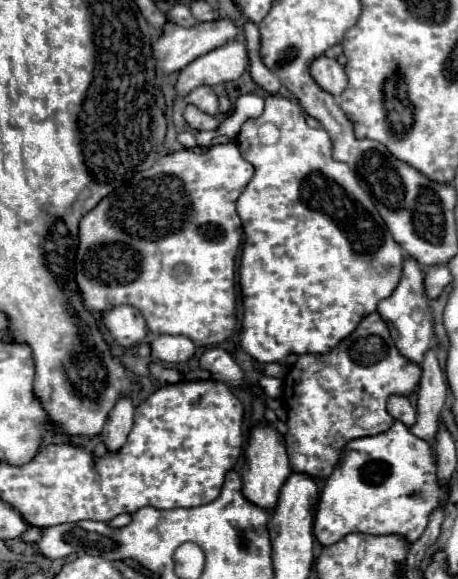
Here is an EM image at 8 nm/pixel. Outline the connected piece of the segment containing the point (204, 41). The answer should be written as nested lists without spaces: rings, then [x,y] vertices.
[[[221,18],[221,20],[213,20],[213,22],[201,22],[201,24],[195,24],[191,28],[183,28],[183,26],[177,26],[173,22],[167,22],[163,36],[153,44],[153,54],[157,58],[157,66],[161,68],[161,72],[171,74],[175,70],[185,68],[197,56],[203,56],[209,50],[223,46],[227,40],[237,38],[237,34],[239,34],[239,28],[229,18]]]

